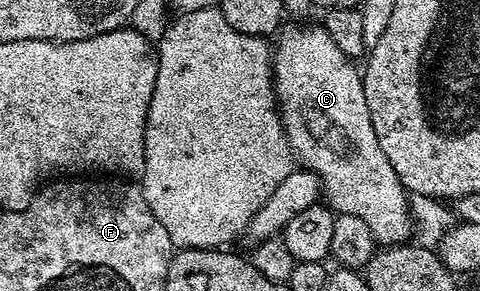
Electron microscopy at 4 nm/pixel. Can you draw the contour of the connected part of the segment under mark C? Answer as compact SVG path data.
M324 25L288 26L280 31L277 46L275 42L272 51L273 93L277 96L281 123L285 125L285 135L296 161L321 179L324 201L337 214L359 216L359 220L371 228L374 243L382 247L408 243L415 234L409 208L410 195L395 168L391 168L391 160L387 160L383 148L379 148L379 136L375 136L375 124L371 124L371 112L363 92L363 74L358 63L339 52L339 44L331 40Z

